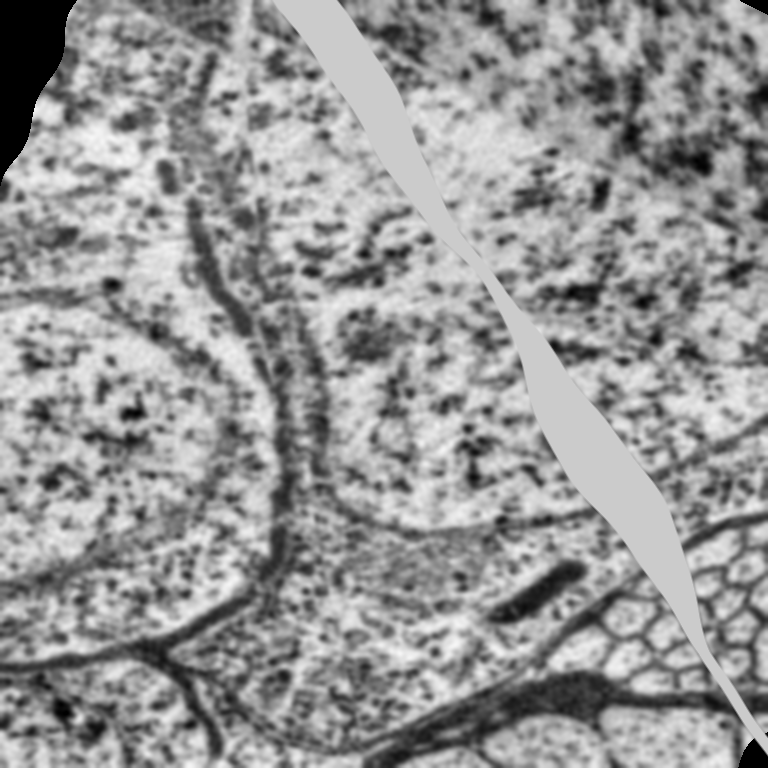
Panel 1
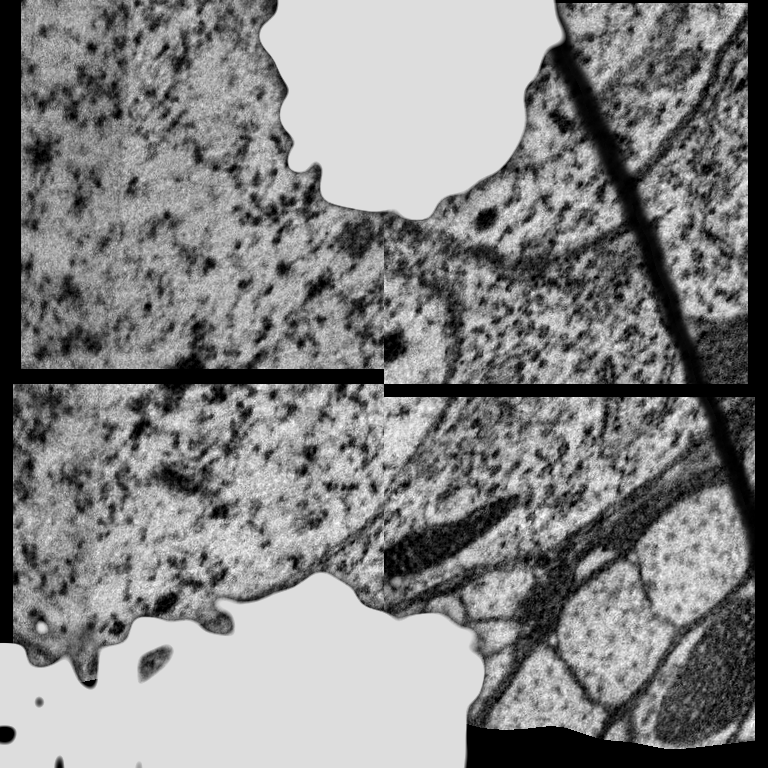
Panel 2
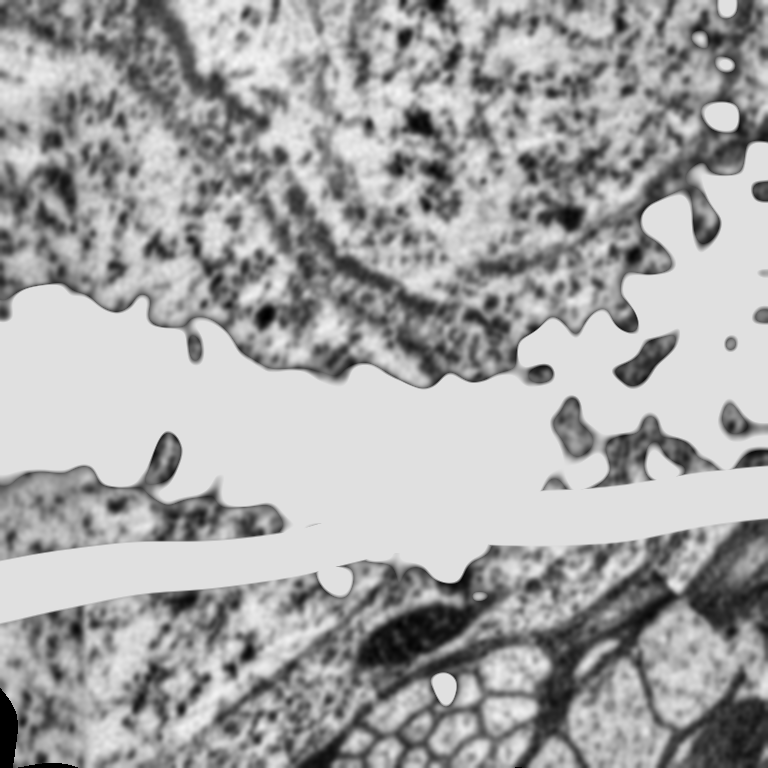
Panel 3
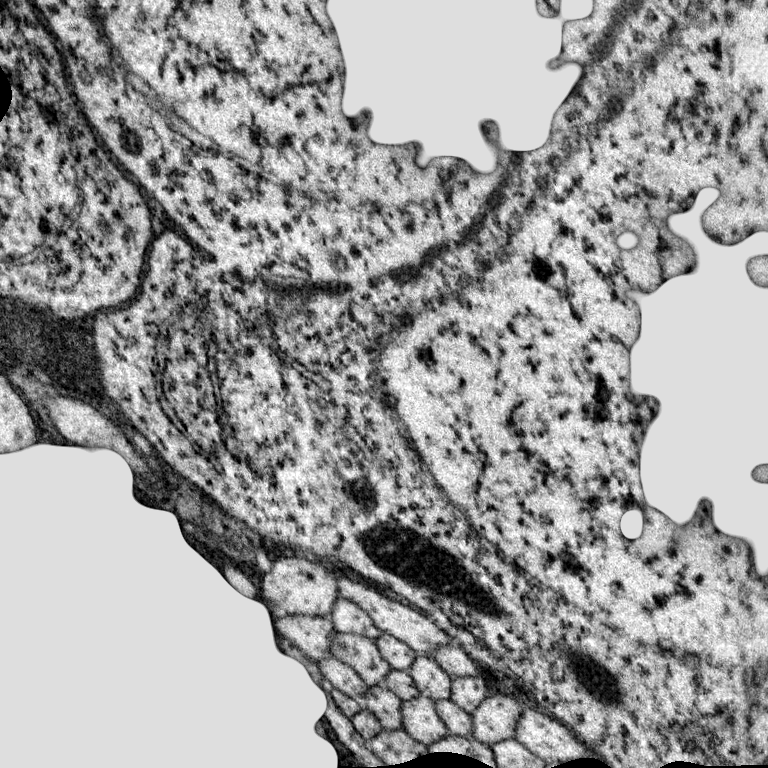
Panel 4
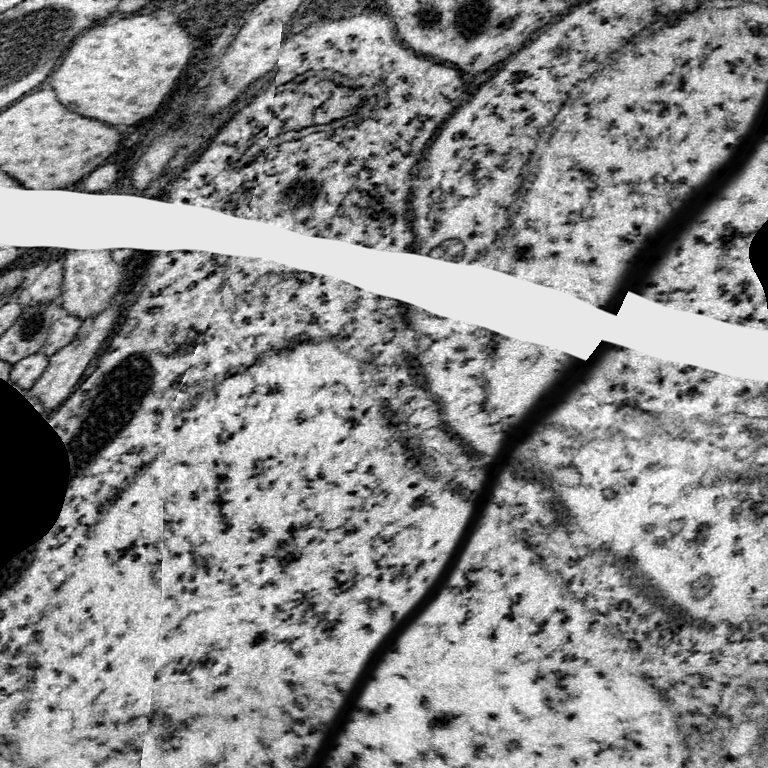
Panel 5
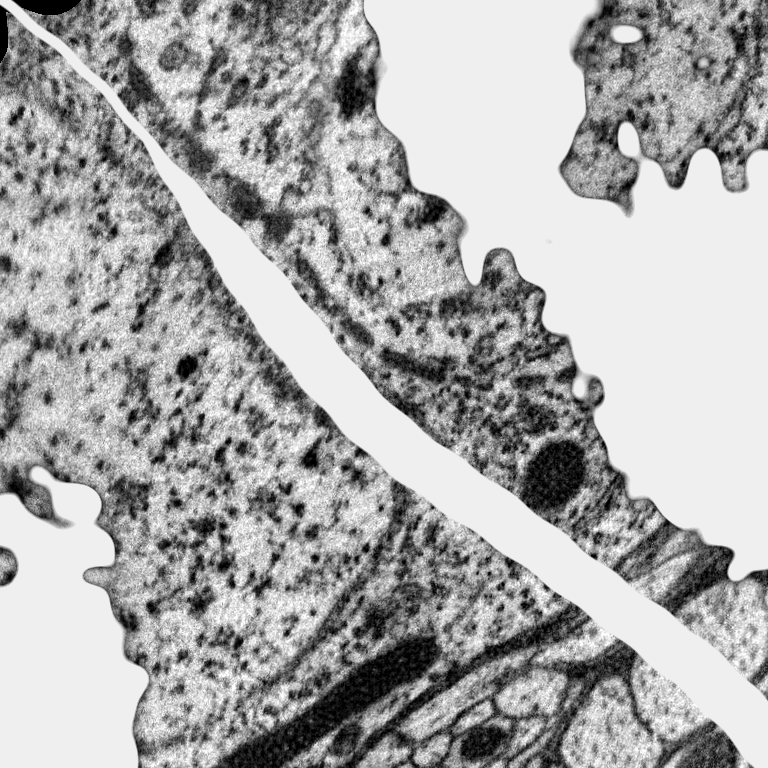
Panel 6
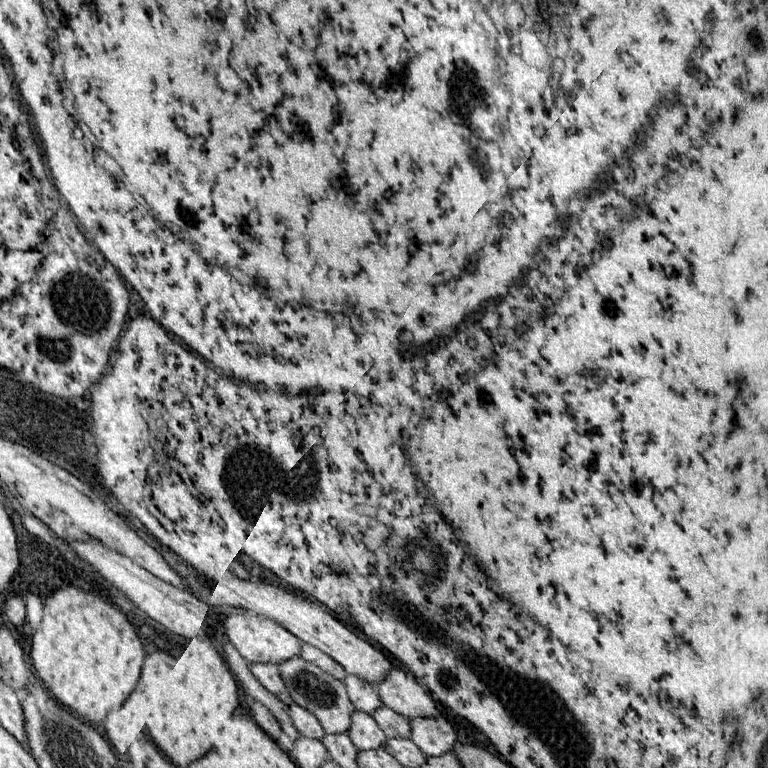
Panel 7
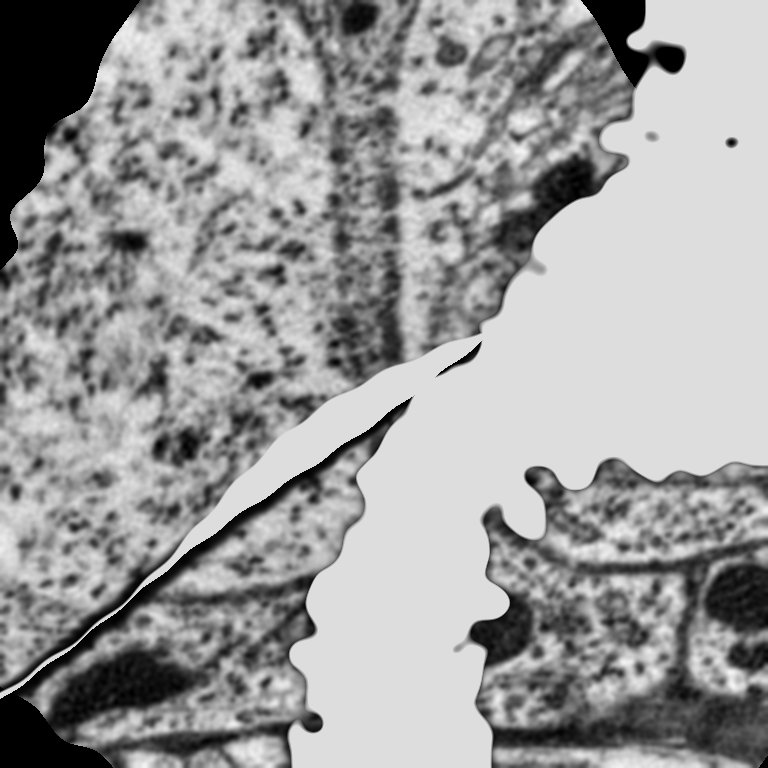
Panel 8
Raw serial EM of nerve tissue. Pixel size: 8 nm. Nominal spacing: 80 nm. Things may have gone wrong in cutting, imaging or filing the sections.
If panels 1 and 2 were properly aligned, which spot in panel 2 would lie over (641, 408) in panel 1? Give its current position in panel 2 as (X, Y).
(306, 492)

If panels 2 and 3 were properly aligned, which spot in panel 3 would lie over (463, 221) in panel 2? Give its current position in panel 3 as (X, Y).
(445, 269)

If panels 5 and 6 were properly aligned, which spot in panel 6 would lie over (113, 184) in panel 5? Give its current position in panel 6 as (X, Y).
(570, 675)

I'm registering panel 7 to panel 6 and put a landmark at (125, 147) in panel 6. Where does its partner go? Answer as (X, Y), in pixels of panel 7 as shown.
(694, 109)

